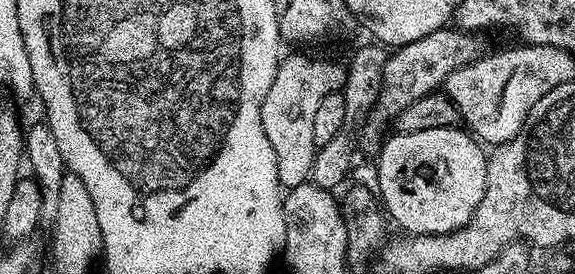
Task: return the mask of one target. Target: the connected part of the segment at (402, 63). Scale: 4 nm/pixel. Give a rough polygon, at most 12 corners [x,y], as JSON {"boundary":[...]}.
{"boundary":[[445,28],[387,55],[364,134],[381,145],[402,108],[481,57],[479,37]]}

